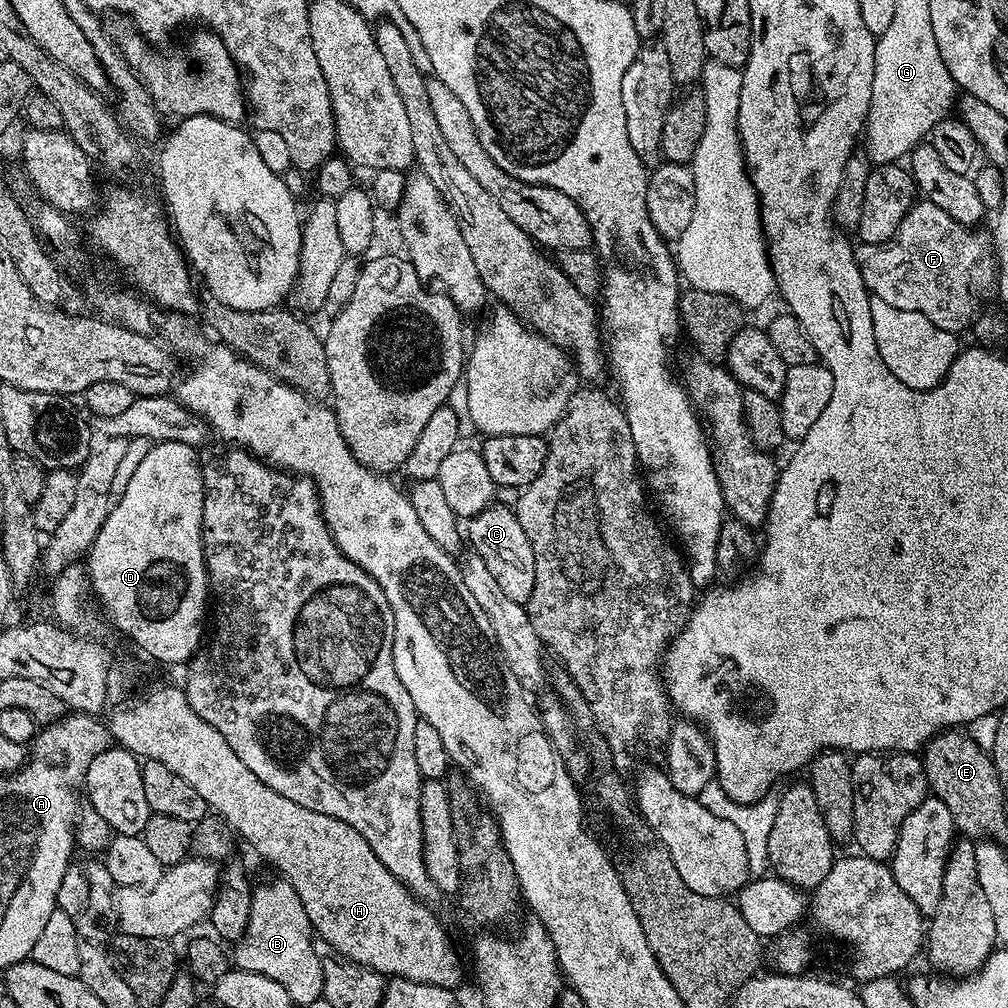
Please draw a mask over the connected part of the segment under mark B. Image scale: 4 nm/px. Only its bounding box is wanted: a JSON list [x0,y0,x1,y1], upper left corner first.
[234,879,324,1006]

